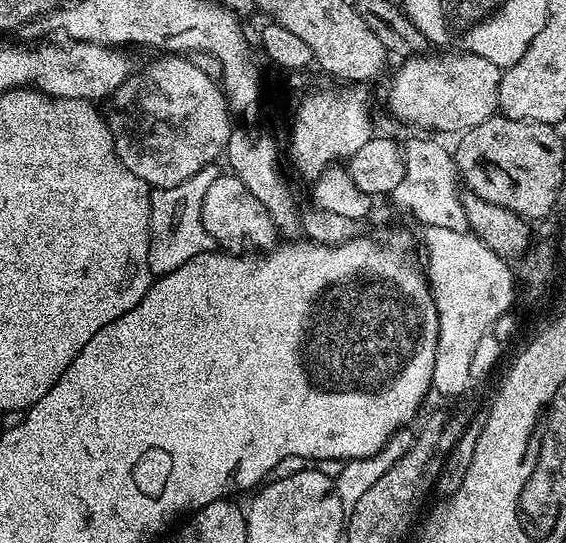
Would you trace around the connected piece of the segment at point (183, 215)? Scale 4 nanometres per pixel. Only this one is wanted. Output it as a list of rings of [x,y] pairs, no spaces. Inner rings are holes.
[[[217,164],[207,169],[196,171],[192,179],[180,183],[180,187],[159,189],[153,194],[150,211],[150,250],[148,263],[150,272],[154,275],[176,271],[188,259],[207,252],[211,248],[212,240],[208,231],[201,223],[201,204],[213,181],[219,177],[220,169]]]

